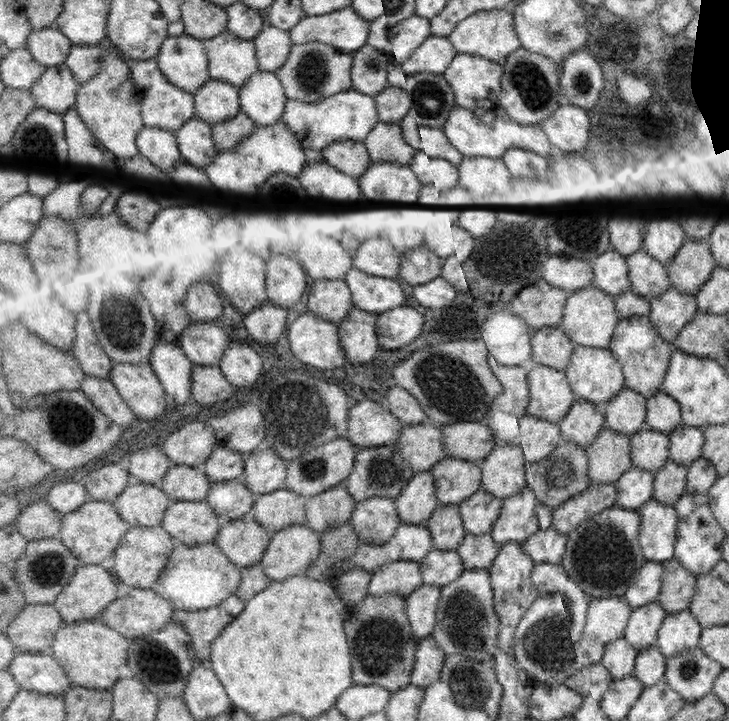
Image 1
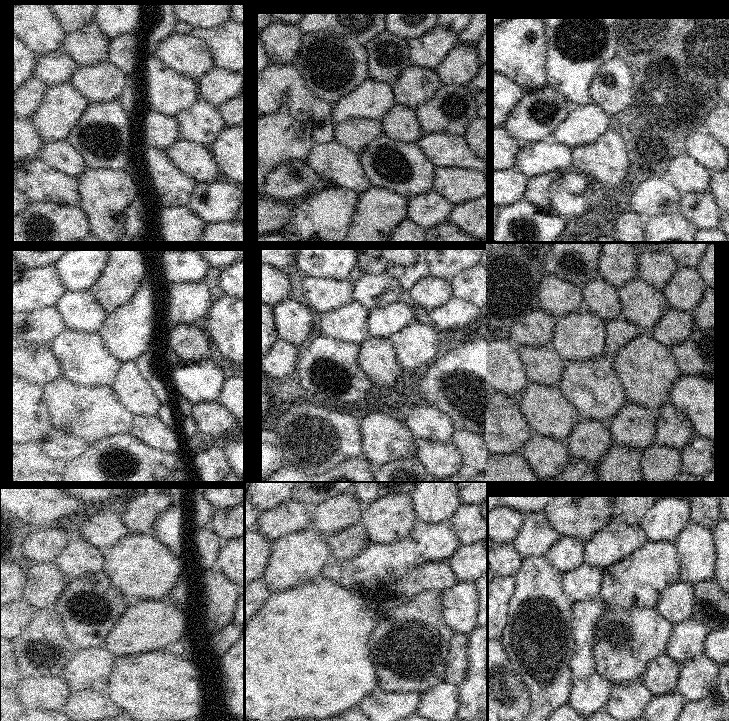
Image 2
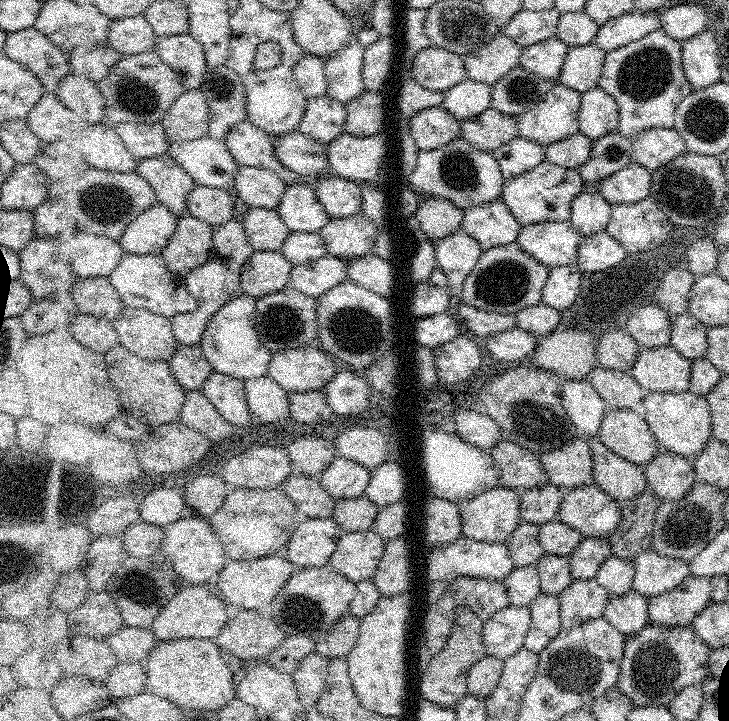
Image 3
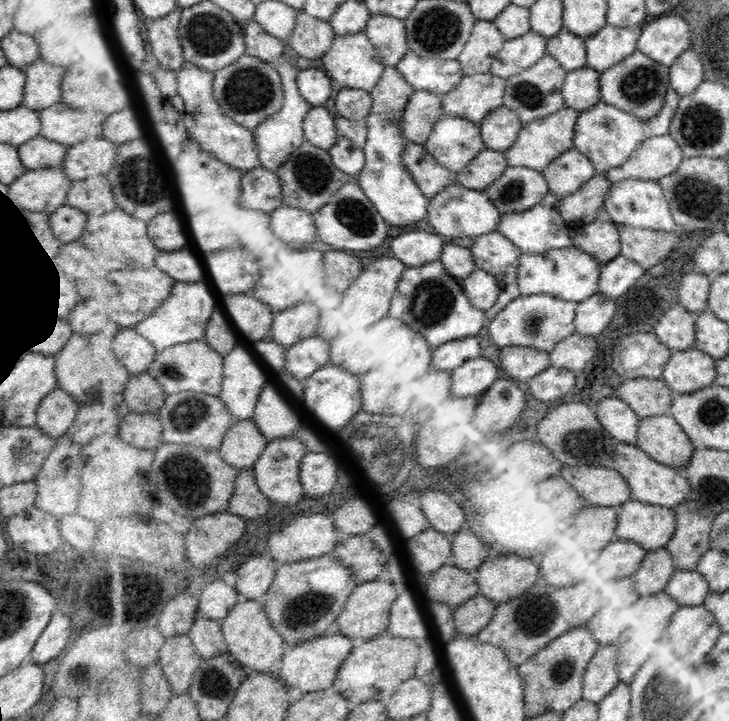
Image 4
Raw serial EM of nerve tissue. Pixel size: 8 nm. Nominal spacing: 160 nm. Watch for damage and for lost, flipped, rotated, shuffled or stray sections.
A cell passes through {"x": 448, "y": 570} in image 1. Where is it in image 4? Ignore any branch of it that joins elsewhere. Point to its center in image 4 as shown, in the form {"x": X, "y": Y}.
{"x": 611, "y": 625}

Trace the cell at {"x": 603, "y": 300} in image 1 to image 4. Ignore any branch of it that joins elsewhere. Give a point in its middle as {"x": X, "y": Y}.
{"x": 690, "y": 370}

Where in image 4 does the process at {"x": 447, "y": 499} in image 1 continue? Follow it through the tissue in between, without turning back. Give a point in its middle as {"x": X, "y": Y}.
{"x": 597, "y": 525}

